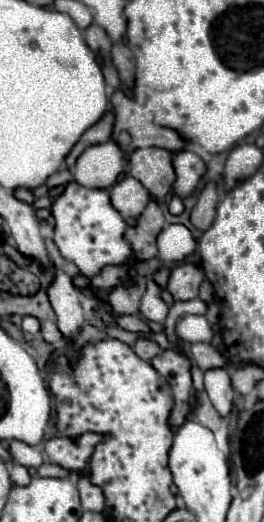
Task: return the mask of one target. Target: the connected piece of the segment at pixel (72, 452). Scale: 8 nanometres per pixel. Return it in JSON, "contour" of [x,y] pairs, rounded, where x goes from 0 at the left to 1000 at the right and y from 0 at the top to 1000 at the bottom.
{"contour":[[[322,830],[314,837],[269,845],[254,837],[201,837],[170,845],[163,864],[193,879],[193,887],[231,891],[254,902],[314,902],[330,895],[330,879],[352,868],[352,856],[383,845],[383,833]]]}

